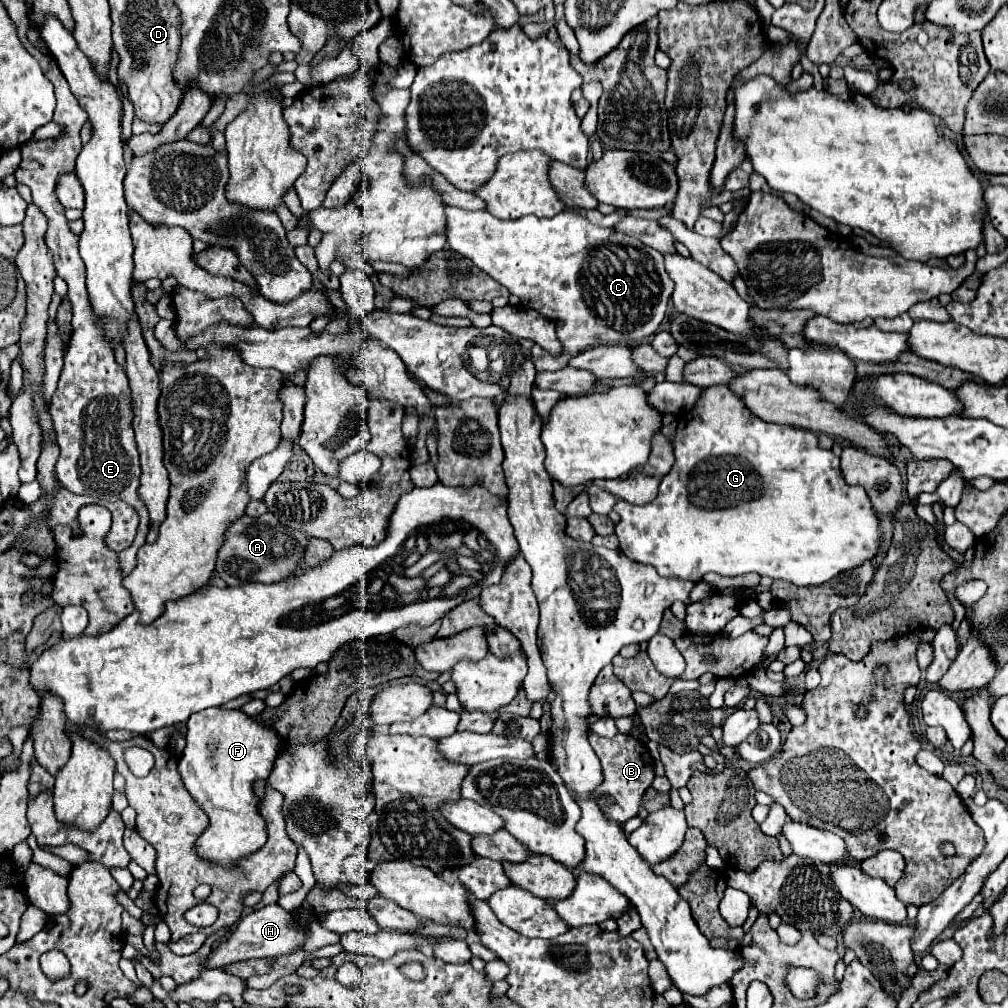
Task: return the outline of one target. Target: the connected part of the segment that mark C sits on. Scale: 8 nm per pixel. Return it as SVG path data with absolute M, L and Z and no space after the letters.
M448 207L446 213L446 243L452 251L468 257L478 269L494 277L512 295L520 297L520 305L536 309L546 319L554 321L556 337L562 345L560 355L552 355L540 345L532 347L532 363L538 371L564 369L572 357L580 351L600 345L600 343L620 343L620 341L640 341L656 333L660 321L666 315L668 301L674 289L672 279L664 269L662 253L646 247L636 237L628 237L614 229L604 229L588 223L578 213L558 213L552 219L540 217L520 217L514 221L502 221L492 217L488 211L466 211Z

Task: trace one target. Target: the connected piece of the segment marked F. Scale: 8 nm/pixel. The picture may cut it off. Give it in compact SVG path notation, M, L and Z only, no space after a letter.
M204 709L202 715L190 717L186 727L186 749L178 761L178 771L186 791L208 815L208 827L196 839L194 851L214 865L232 869L268 841L254 783L266 779L274 769L282 739L272 727L246 715L242 709Z

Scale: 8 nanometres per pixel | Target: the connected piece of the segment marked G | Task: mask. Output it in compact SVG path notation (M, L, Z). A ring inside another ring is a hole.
M714 385L704 391L704 397L694 405L692 411L688 411L684 417L678 415L678 433L674 439L674 457L676 463L672 471L662 479L658 497L648 505L628 505L626 501L618 501L614 505L614 511L620 515L620 523L616 525L616 535L620 539L620 551L638 563L650 563L656 567L656 571L662 577L678 577L678 579L690 579L700 581L704 573L714 571L720 575L742 575L756 571L758 575L768 575L770 579L782 579L794 585L822 585L836 577L844 569L858 567L862 561L872 559L878 551L878 517L872 511L872 505L866 497L866 491L856 485L848 485L844 481L844 475L838 467L838 457L832 451L820 449L816 435L808 429L796 429L792 425L778 425L778 423L766 423L758 419L754 413L750 413L744 405L744 401L734 395L726 385Z

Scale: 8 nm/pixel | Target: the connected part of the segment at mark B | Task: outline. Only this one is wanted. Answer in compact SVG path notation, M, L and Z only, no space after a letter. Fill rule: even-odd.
M588 733L588 741L592 743L592 749L596 751L602 763L602 773L604 773L604 781L592 791L592 799L600 805L602 813L610 821L624 823L636 817L640 799L654 779L654 767L652 767L652 757L648 753L648 747L644 745L644 741L624 733L616 733L616 737L612 739L600 737L596 733Z

